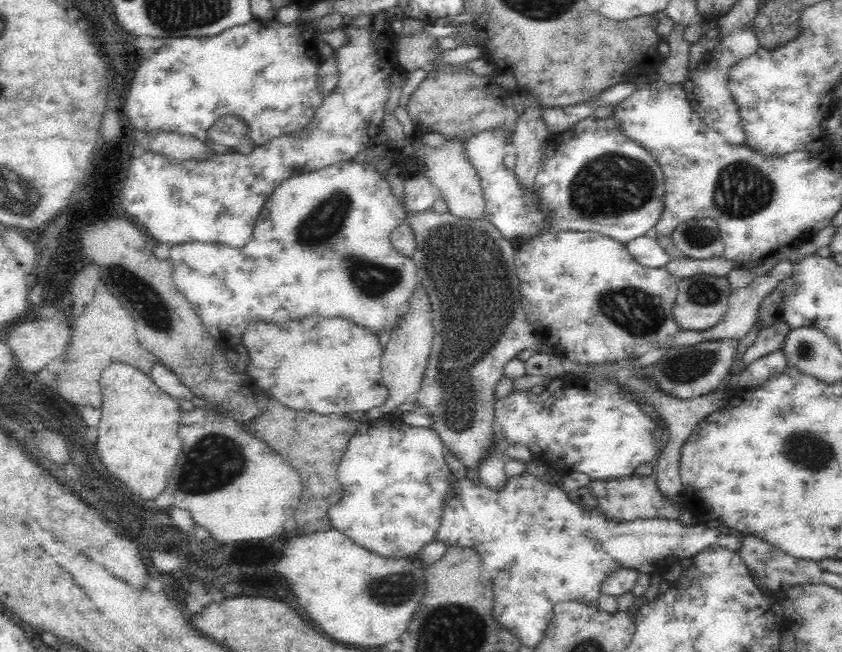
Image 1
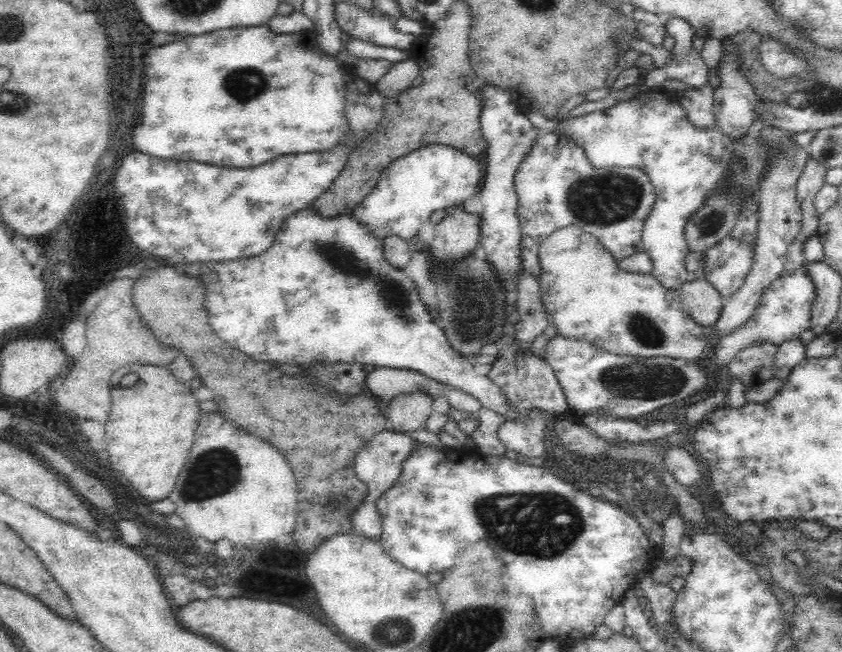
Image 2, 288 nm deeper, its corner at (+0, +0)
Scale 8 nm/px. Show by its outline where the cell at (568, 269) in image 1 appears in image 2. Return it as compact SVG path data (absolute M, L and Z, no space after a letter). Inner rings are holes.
M576 226L560 228L552 232L540 248L540 290L542 302L548 320L558 328L558 334L572 340L584 340L594 344L600 350L634 356L634 358L684 358L684 360L702 360L706 350L706 336L702 336L704 326L698 326L694 318L686 312L682 304L680 290L666 290L660 286L652 274L630 274L622 272L618 260L600 244L600 240L588 232L582 232Z

